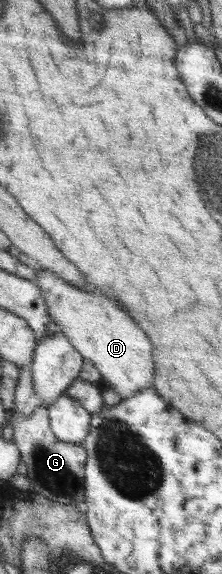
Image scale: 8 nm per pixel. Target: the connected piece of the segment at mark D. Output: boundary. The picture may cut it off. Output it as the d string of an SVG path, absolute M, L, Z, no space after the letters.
M43 268L38 270L33 282L40 288L50 319L58 324L60 332L71 341L77 352L100 370L111 390L126 399L143 388L151 388L153 346L115 300L105 298L99 290L76 287Z

